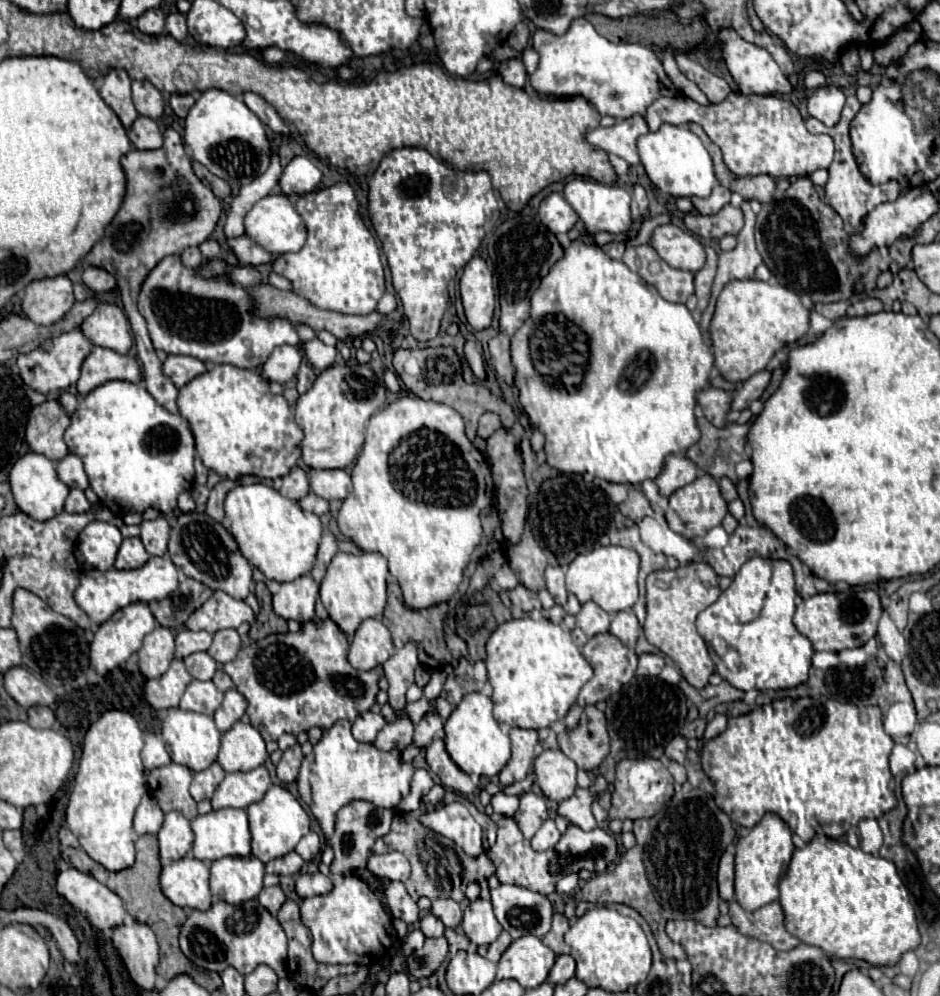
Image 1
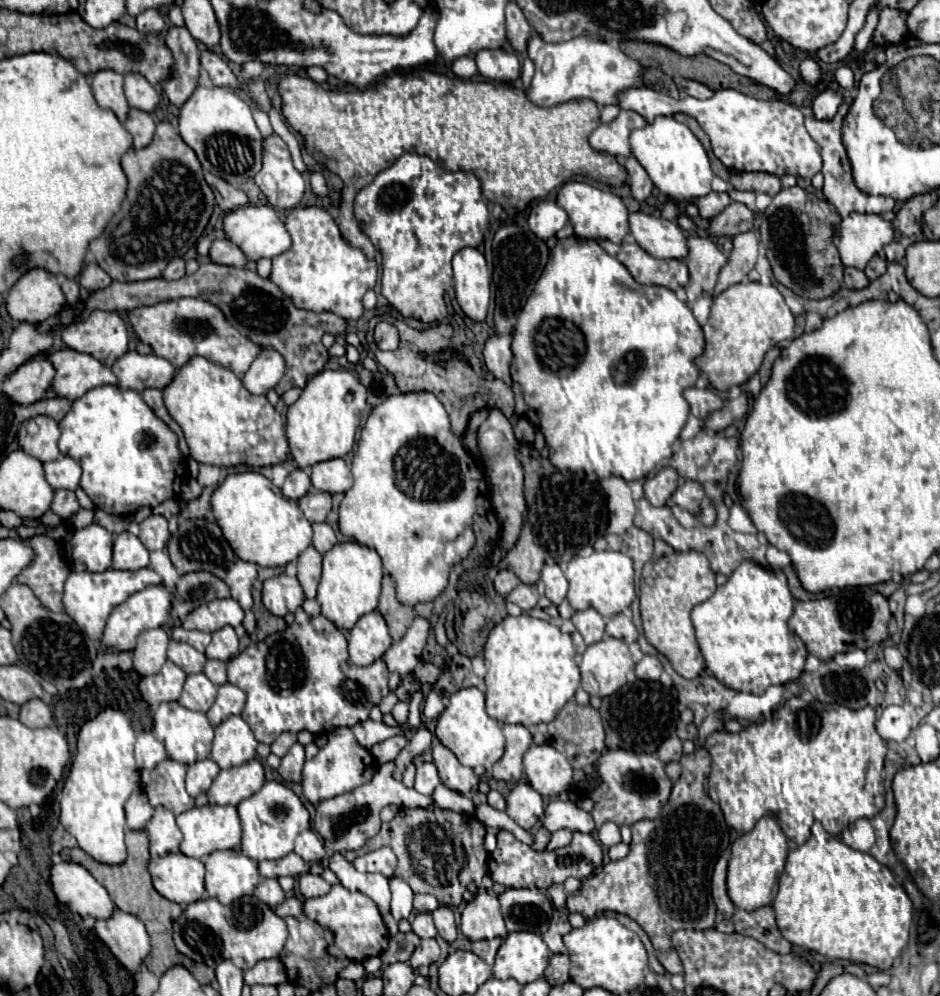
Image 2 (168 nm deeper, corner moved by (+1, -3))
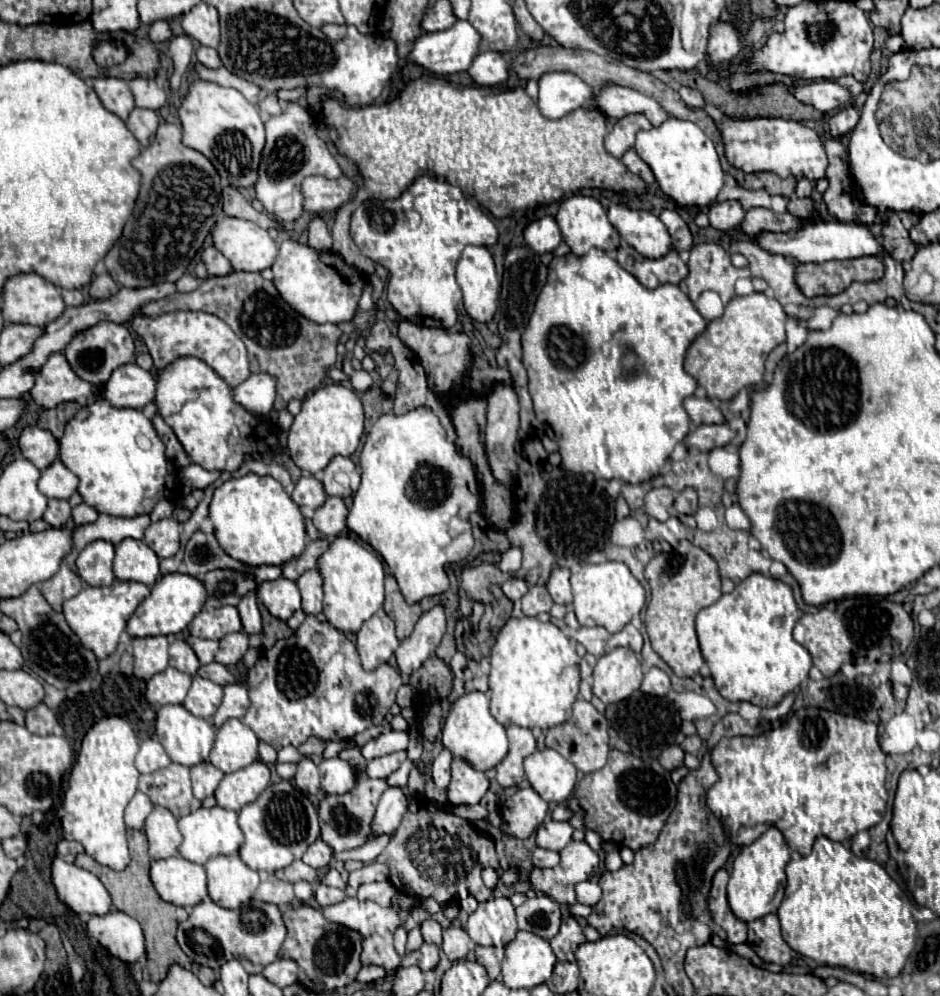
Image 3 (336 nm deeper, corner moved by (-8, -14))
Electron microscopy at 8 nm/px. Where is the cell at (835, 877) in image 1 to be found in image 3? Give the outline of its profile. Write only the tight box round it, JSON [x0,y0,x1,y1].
[777,836,917,980]

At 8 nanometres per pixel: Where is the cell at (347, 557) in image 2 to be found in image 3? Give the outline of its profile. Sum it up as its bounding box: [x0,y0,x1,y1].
[317,536,383,634]

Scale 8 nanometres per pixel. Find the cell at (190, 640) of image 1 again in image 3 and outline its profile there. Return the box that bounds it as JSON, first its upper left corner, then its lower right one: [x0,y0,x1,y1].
[187,636,219,664]

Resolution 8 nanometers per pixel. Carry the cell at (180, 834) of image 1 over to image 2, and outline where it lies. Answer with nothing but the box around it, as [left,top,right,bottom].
[146,807,182,859]

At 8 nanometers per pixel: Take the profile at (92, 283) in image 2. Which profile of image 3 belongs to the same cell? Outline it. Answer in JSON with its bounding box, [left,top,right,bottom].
[89,274,119,300]

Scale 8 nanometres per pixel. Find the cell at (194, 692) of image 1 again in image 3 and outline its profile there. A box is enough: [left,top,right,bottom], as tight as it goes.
[183,676,221,720]

